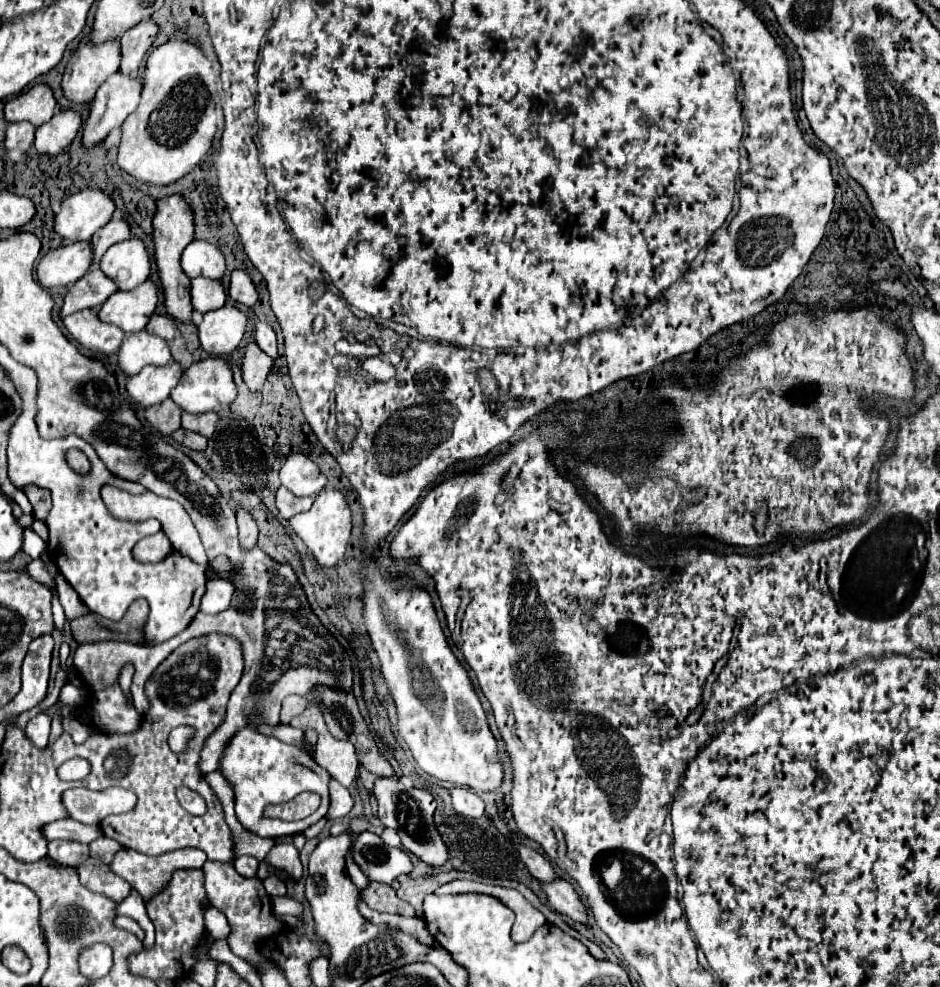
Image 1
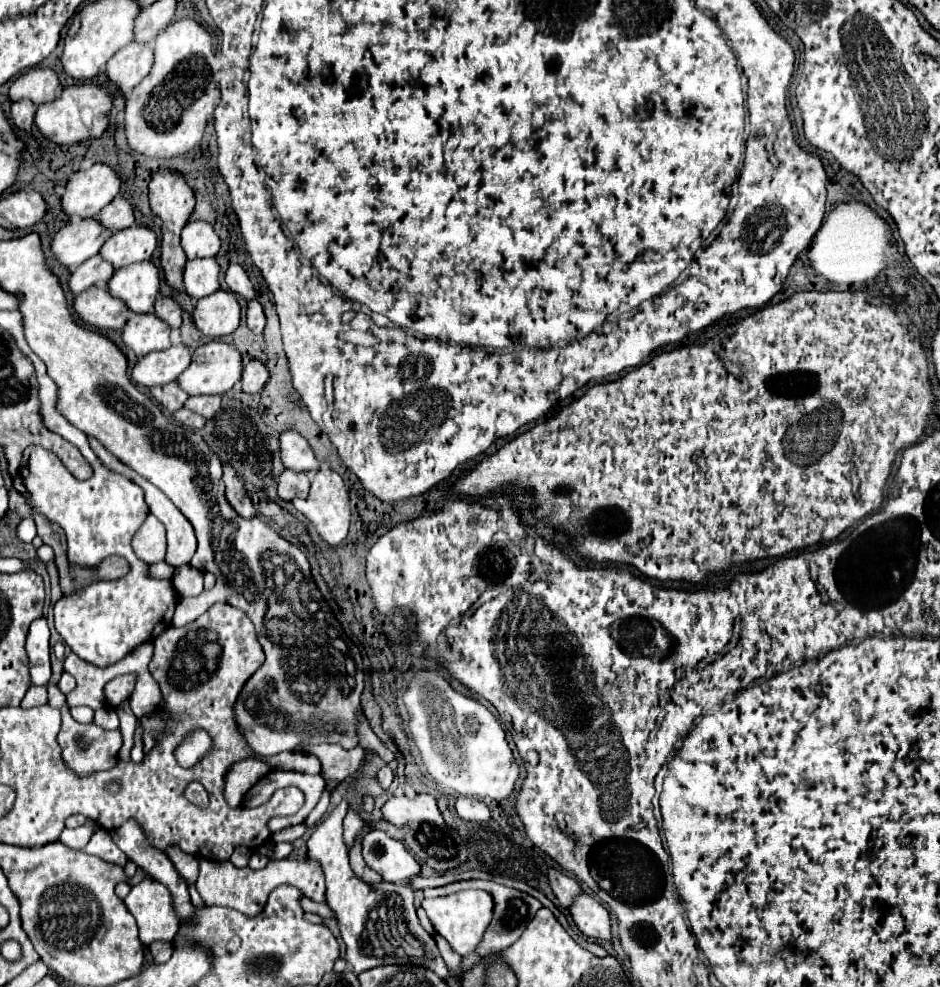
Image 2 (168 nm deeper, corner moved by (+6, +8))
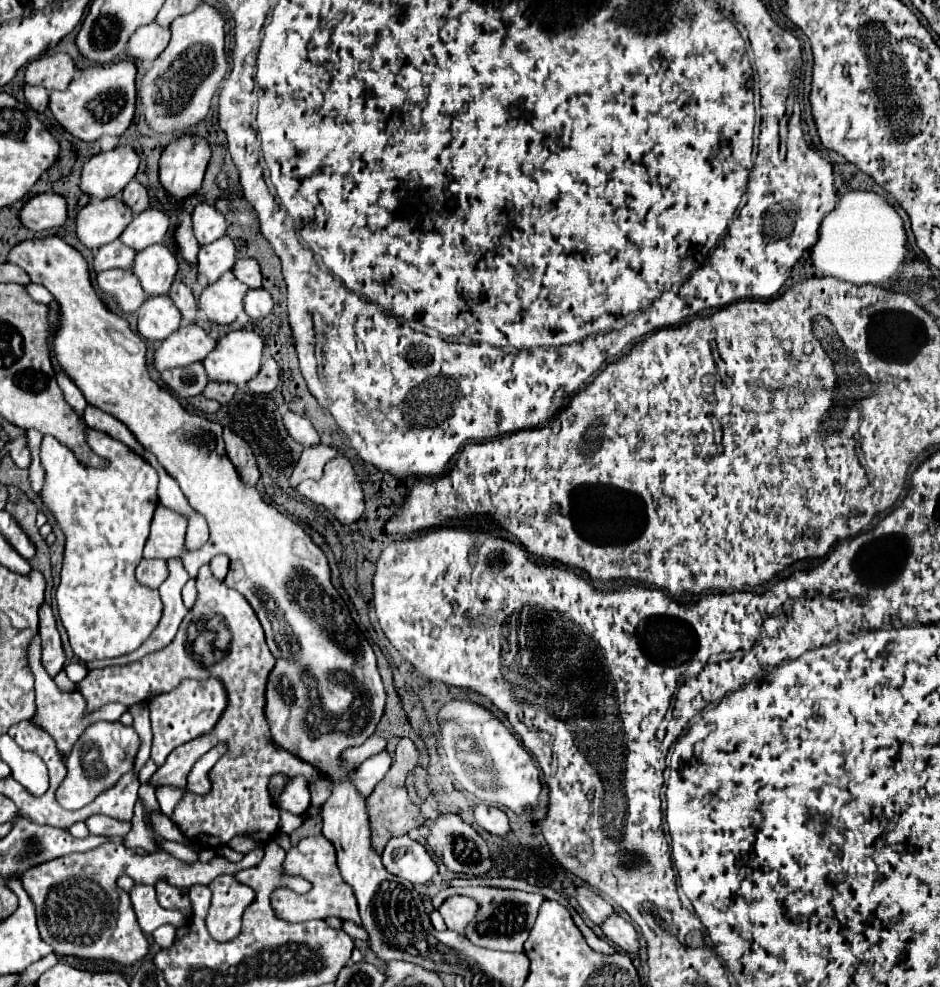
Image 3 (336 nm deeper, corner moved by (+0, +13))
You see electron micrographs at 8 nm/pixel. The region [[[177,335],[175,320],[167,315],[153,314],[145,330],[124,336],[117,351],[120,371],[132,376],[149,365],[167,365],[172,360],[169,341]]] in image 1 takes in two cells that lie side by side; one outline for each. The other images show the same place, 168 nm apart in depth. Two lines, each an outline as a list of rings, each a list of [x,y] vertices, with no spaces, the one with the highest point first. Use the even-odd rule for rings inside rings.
[[[153,314],[147,325],[145,325],[147,334],[156,335],[156,337],[164,339],[164,341],[173,341],[178,335],[177,324],[175,320],[167,315]]]
[[[145,330],[124,336],[117,355],[120,371],[126,373],[126,376],[136,375],[149,365],[167,365],[172,360],[169,342],[147,334]]]

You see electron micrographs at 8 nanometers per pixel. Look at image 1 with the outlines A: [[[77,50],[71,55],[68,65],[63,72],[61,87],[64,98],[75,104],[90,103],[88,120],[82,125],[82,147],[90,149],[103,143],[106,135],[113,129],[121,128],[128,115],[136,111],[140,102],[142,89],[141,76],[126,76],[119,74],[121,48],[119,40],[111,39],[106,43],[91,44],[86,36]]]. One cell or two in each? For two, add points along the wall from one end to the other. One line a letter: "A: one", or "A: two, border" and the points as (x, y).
A: two, border (117, 72), (114, 72), (94, 92), (91, 102)

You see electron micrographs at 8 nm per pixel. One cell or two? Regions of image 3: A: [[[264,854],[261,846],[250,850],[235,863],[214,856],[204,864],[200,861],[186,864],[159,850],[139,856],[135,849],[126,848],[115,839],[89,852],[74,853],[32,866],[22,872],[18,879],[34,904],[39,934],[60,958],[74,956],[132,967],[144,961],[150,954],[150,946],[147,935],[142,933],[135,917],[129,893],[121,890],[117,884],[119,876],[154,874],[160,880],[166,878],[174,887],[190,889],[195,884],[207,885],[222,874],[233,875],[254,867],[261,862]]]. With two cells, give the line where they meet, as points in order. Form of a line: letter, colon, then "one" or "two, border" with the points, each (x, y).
A: one

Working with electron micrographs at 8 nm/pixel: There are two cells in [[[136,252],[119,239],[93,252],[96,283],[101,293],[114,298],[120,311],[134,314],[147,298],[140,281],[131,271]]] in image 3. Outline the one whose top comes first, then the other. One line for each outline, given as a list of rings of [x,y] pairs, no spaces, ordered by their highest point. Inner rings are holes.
[[[119,239],[105,244],[93,252],[94,272],[98,275],[110,269],[131,269],[136,252],[126,246]]]
[[[110,269],[100,272],[95,278],[100,294],[106,294],[109,299],[114,298],[123,315],[135,315],[147,298],[131,269]]]

